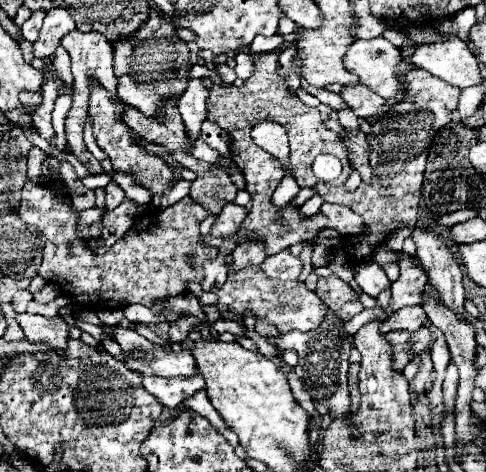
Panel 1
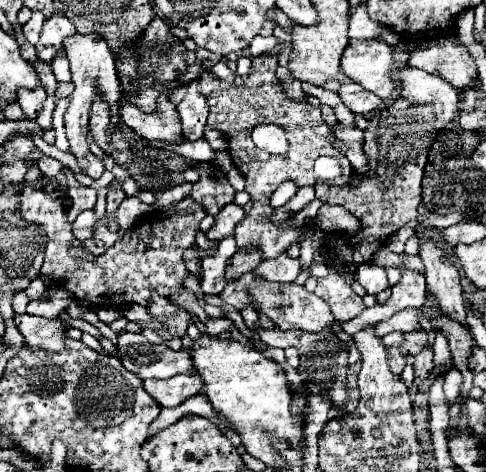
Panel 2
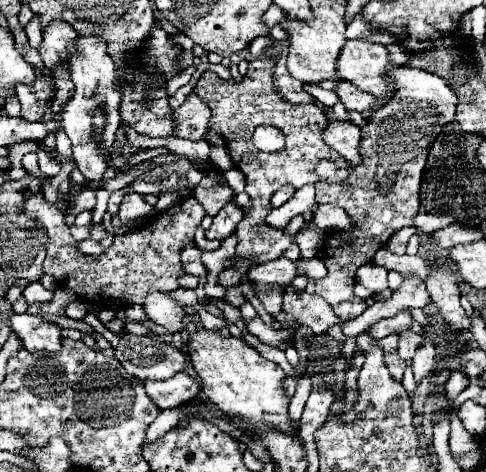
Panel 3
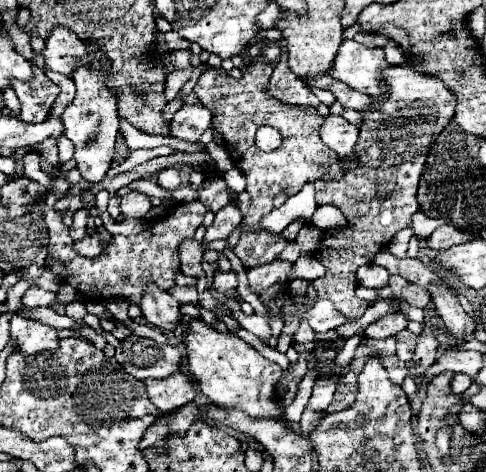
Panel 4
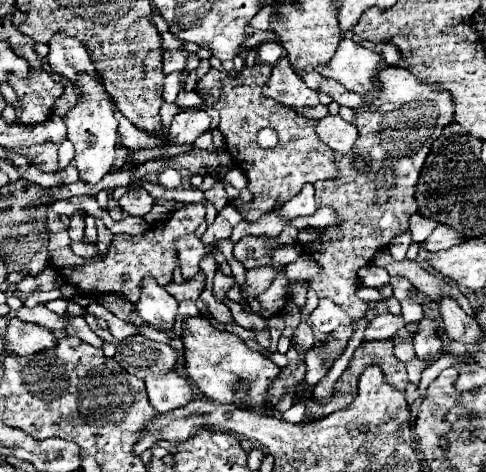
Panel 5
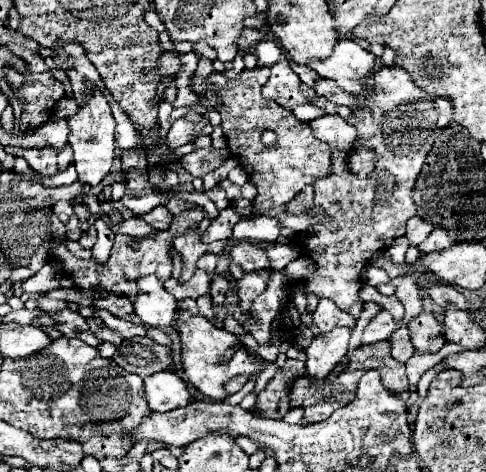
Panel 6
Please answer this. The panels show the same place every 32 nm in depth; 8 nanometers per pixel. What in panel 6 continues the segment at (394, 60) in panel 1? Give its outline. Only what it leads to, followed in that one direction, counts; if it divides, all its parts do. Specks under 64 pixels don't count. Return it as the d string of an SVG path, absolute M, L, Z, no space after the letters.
M350 38L338 40L330 58L310 64L322 78L334 80L340 88L352 94L364 94L370 88L376 66L378 58Z

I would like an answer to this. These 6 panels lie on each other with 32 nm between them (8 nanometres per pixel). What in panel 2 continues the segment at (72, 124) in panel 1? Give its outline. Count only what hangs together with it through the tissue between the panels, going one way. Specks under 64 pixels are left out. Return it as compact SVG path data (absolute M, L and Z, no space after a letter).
M74 34L68 36L68 40L64 40L64 50L70 58L70 70L72 70L72 82L74 82L74 92L70 96L70 108L64 114L64 124L66 124L66 136L70 142L70 152L76 156L78 164L82 166L84 174L88 174L90 178L100 178L104 174L104 164L100 158L96 158L86 142L86 128L88 128L88 118L90 118L90 104L92 98L98 92L104 92L104 98L110 102L112 106L112 126L120 120L118 116L118 108L120 108L120 80L116 76L114 70L114 56L112 52L108 52L108 44L104 44L104 38L98 34Z

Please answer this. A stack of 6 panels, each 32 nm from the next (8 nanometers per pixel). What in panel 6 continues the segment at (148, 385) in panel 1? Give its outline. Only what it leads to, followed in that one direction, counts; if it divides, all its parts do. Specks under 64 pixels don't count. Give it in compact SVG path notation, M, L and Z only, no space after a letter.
M158 372L144 380L146 400L154 412L170 412L192 400L190 386L176 372Z

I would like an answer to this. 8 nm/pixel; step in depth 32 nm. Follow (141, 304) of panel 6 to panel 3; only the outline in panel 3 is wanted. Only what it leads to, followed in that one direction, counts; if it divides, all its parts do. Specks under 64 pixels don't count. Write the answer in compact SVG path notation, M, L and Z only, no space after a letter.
M150 292L144 302L144 310L150 320L164 326L170 334L182 332L186 326L187 314L182 306L176 304L176 300L170 298L170 294Z

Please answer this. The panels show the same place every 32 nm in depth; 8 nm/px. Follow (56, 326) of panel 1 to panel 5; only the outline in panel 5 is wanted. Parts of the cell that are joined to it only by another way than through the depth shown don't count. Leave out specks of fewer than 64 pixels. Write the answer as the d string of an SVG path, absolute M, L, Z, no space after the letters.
M12 318L8 322L6 346L4 346L8 354L30 356L54 346L56 346L56 336L50 328L32 322L22 322L20 318Z

